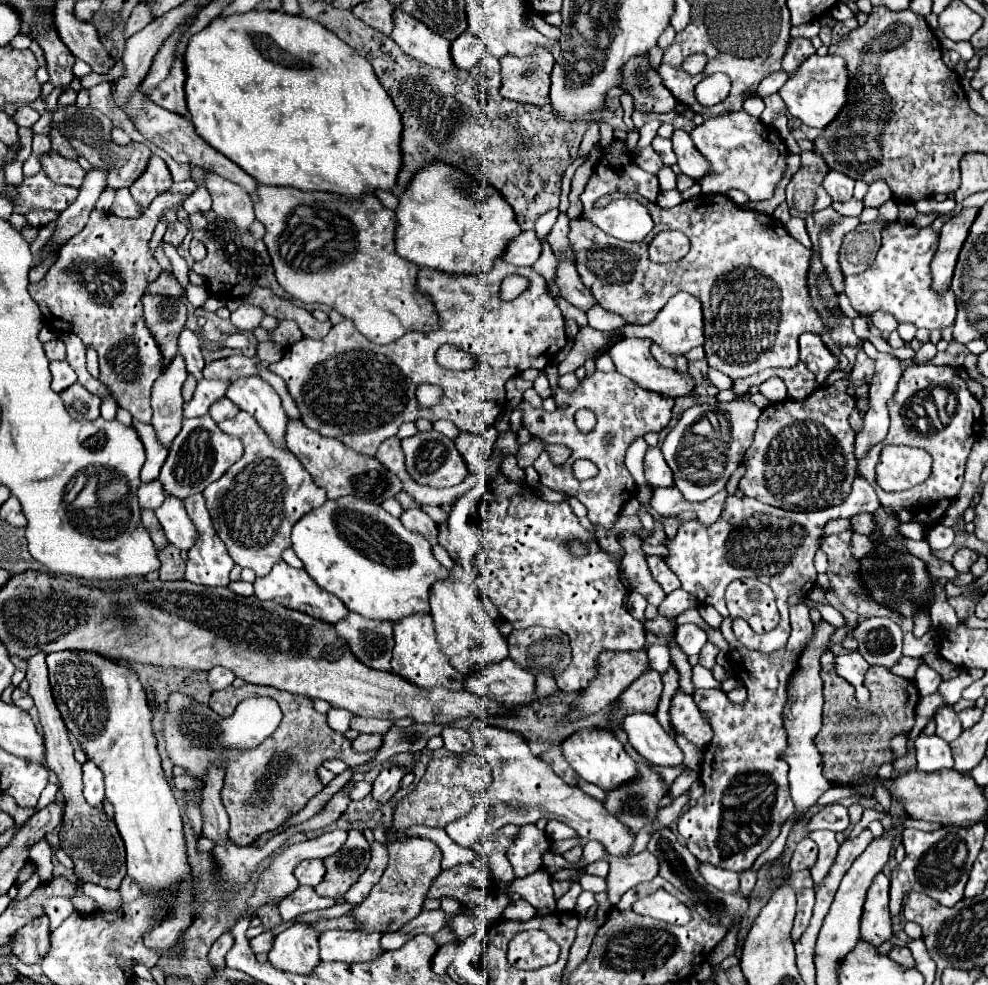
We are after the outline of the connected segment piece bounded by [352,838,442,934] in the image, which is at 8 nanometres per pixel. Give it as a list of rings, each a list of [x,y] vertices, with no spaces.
[[[404,838],[388,844],[388,866],[380,882],[366,896],[366,900],[352,910],[352,916],[360,922],[358,932],[394,932],[408,920],[416,918],[422,912],[422,902],[430,884],[440,874],[440,860],[440,848],[428,838]]]

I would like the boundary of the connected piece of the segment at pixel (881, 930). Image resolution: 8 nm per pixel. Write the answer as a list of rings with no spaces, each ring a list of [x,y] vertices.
[[[884,872],[876,874],[866,896],[866,904],[864,904],[860,936],[864,942],[868,942],[874,948],[880,948],[884,942],[892,938],[888,890],[890,890],[888,876]]]

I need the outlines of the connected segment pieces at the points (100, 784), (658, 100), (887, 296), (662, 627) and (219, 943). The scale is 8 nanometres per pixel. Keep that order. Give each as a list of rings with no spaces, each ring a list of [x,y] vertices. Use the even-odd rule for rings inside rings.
[[[90,760],[82,764],[84,774],[84,796],[90,806],[98,806],[104,800],[104,778],[100,768],[96,768]]]
[[[648,54],[630,58],[624,64],[624,84],[620,88],[634,98],[634,110],[640,112],[670,112],[676,106],[676,98],[650,66]]]
[[[892,222],[882,232],[882,246],[872,266],[856,276],[846,276],[846,296],[860,314],[874,314],[878,310],[890,312],[898,322],[912,322],[926,330],[944,330],[954,324],[956,298],[948,288],[944,292],[932,290],[930,262],[938,250],[938,232],[928,228],[916,228],[914,224]]]
[[[658,616],[658,618],[654,618],[652,622],[646,622],[646,630],[656,632],[656,634],[660,634],[660,636],[670,636],[670,634],[672,634],[672,628],[674,628],[674,624],[668,622],[664,616]]]
[[[230,930],[224,932],[224,934],[212,944],[212,948],[210,948],[210,952],[208,952],[208,962],[212,964],[212,968],[224,968],[224,956],[226,956],[226,952],[232,948],[232,944],[234,944],[234,940],[232,940]]]

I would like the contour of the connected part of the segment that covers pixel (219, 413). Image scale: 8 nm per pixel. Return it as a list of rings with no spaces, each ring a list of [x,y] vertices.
[[[220,398],[218,402],[214,402],[214,404],[210,406],[210,412],[208,412],[208,414],[212,416],[212,420],[214,420],[216,424],[220,424],[222,420],[228,420],[228,418],[236,416],[236,414],[238,414],[238,408],[236,408],[228,398]]]

